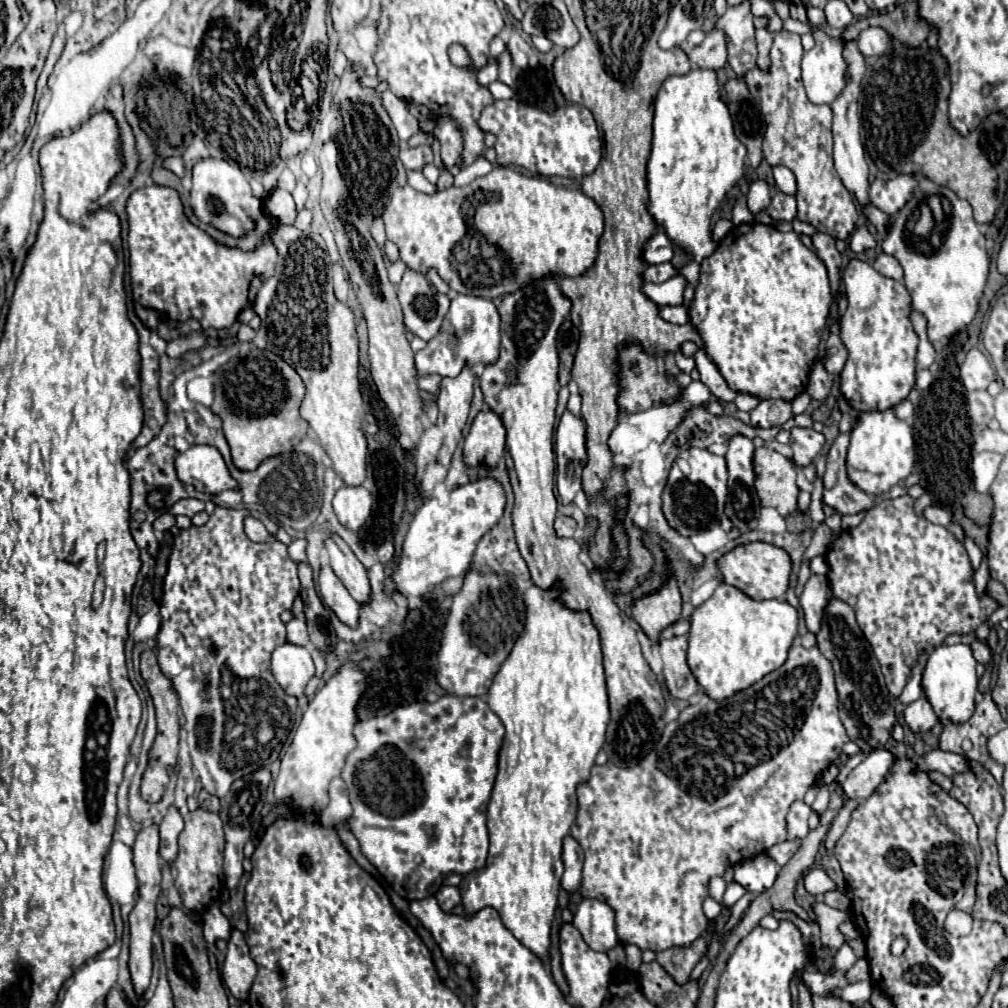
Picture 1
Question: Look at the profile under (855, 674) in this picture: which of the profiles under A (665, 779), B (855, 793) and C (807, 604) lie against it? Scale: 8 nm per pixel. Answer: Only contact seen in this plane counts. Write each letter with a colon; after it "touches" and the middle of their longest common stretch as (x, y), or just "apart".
A: touches (836, 690)
B: touches (876, 748)
C: touches (822, 614)

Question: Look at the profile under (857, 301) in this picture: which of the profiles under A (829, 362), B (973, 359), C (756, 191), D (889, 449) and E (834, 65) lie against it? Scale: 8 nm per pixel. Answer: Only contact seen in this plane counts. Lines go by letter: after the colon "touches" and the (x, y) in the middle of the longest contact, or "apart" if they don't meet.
A: touches (843, 346)
B: apart
C: apart
D: touches (876, 410)
E: apart

